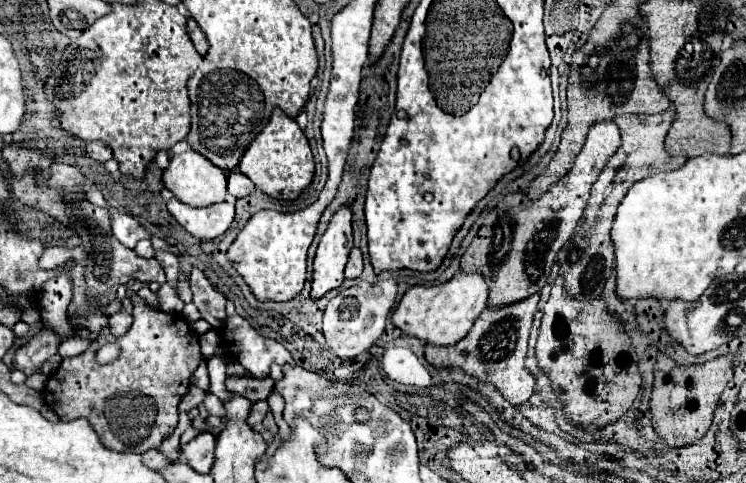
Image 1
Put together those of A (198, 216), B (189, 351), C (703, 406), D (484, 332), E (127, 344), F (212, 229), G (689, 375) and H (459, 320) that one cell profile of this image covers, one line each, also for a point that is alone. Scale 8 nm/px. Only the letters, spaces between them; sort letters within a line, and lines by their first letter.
A F
B E
C G
D
H

